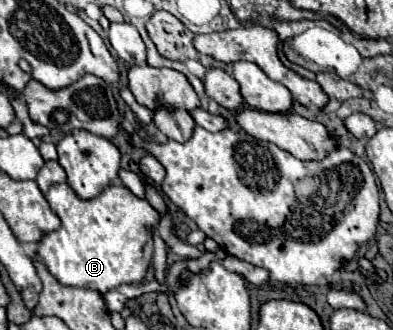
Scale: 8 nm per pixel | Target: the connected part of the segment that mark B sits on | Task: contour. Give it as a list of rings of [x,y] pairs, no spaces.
[[[62,183],[52,185],[44,197],[62,225],[38,241],[36,255],[62,285],[106,293],[122,283],[140,283],[146,277],[152,261],[152,233],[160,221],[148,201],[138,199],[124,185],[110,185],[98,197],[82,201]]]

